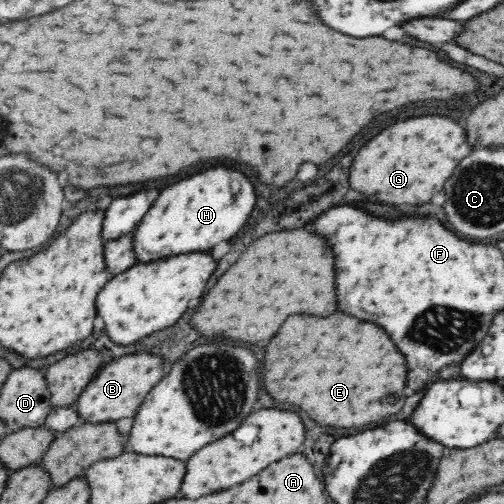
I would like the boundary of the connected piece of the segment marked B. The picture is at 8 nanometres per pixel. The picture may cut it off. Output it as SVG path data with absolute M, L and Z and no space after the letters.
M130 354L122 356L118 360L112 360L104 364L98 374L84 388L78 397L76 407L82 422L115 422L126 416L134 416L138 406L142 404L142 398L150 392L152 386L156 386L164 378L162 372L162 358L152 354Z

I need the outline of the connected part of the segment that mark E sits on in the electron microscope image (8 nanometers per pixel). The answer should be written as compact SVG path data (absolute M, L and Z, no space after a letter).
M334 312L332 316L290 316L280 332L272 338L264 356L264 386L276 400L300 402L304 408L316 414L308 414L322 426L354 428L370 422L378 422L390 414L396 414L404 406L404 386L406 386L406 358L400 350L392 350L394 344L388 340L382 328L374 324L362 324L358 318Z

